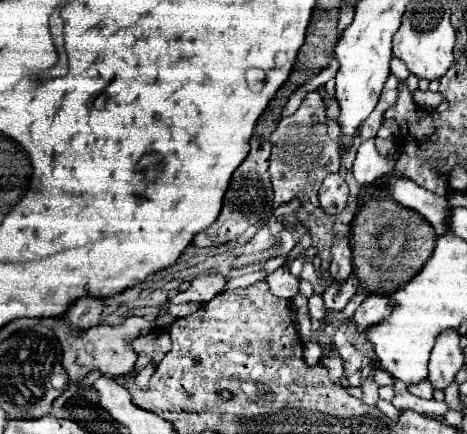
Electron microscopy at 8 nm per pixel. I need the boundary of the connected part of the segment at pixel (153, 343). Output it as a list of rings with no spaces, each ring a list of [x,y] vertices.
[[[150,331],[138,339],[134,339],[134,351],[138,353],[136,371],[140,371],[148,363],[158,363],[170,351],[170,335],[168,331]]]

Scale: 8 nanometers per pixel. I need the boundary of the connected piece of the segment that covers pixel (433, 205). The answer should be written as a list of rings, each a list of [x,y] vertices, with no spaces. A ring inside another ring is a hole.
[[[388,173],[382,177],[382,181],[388,185],[390,195],[396,203],[412,211],[418,211],[424,219],[428,219],[434,225],[436,235],[446,233],[446,227],[442,227],[442,219],[446,217],[446,207],[450,207],[446,197],[438,197],[402,175]]]

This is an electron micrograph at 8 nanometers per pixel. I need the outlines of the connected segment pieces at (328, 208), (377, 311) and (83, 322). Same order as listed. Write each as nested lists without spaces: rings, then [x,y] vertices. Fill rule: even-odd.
[[[332,173],[322,181],[318,197],[320,197],[320,207],[326,213],[330,215],[340,213],[348,201],[348,185],[338,173]]]
[[[372,293],[354,313],[354,319],[360,327],[366,325],[376,325],[380,323],[380,319],[386,319],[392,311],[394,311],[394,303],[388,299],[390,295],[378,295]]]
[[[82,297],[74,301],[66,313],[66,319],[72,323],[72,327],[86,329],[96,323],[100,323],[104,311],[104,299],[100,297]]]

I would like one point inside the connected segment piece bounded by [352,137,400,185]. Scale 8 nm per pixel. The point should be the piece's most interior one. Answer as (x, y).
(369, 166)

